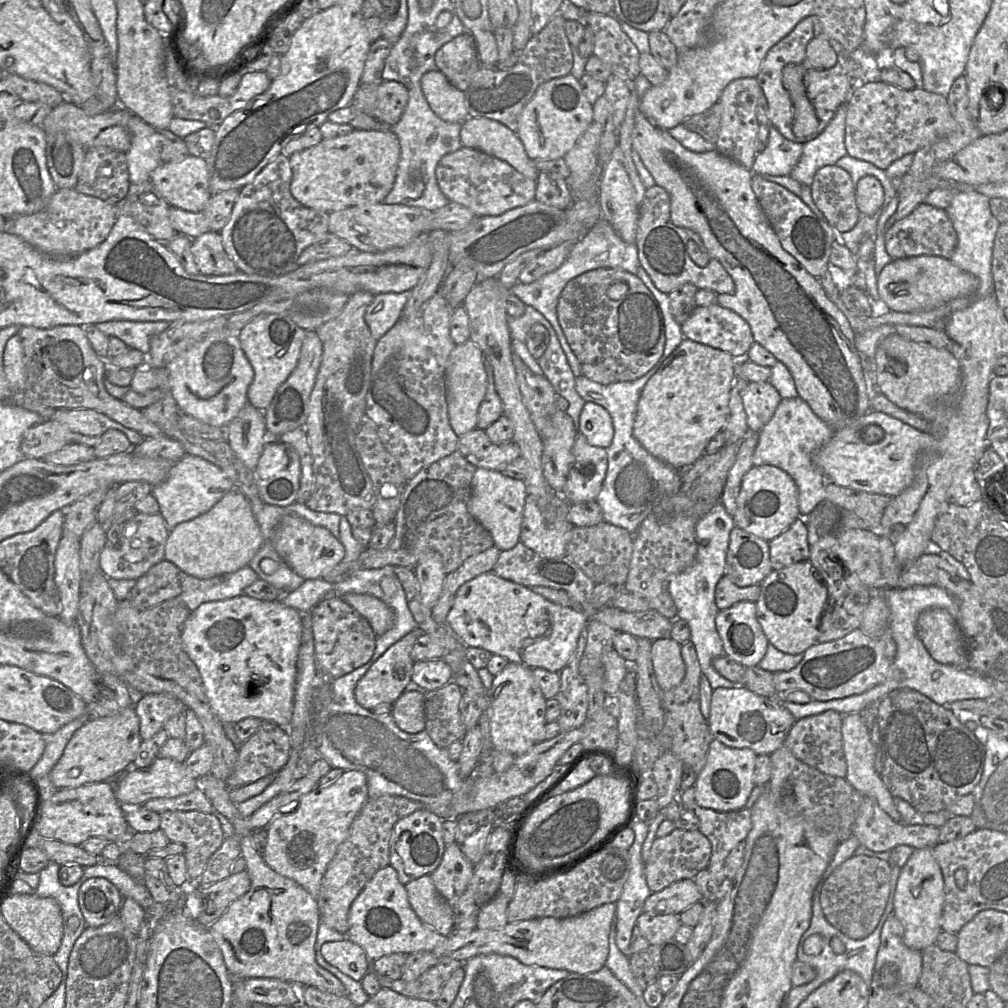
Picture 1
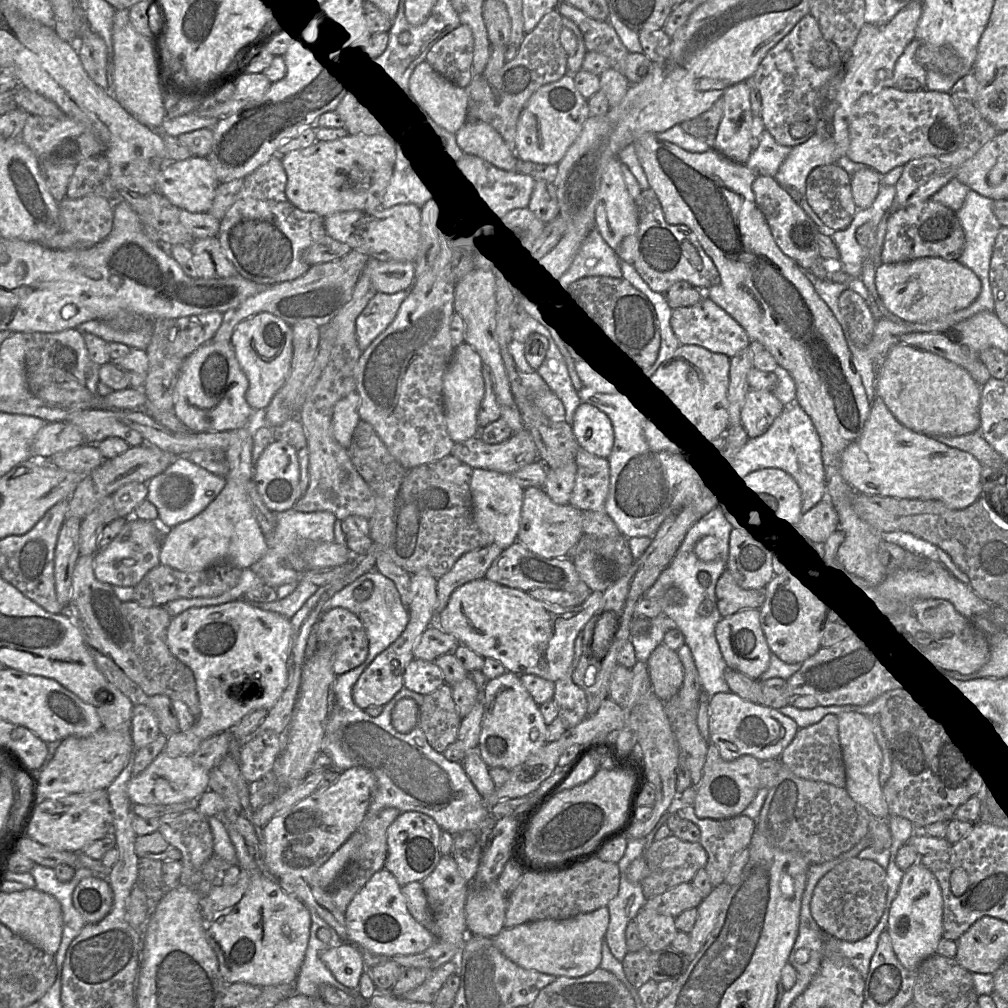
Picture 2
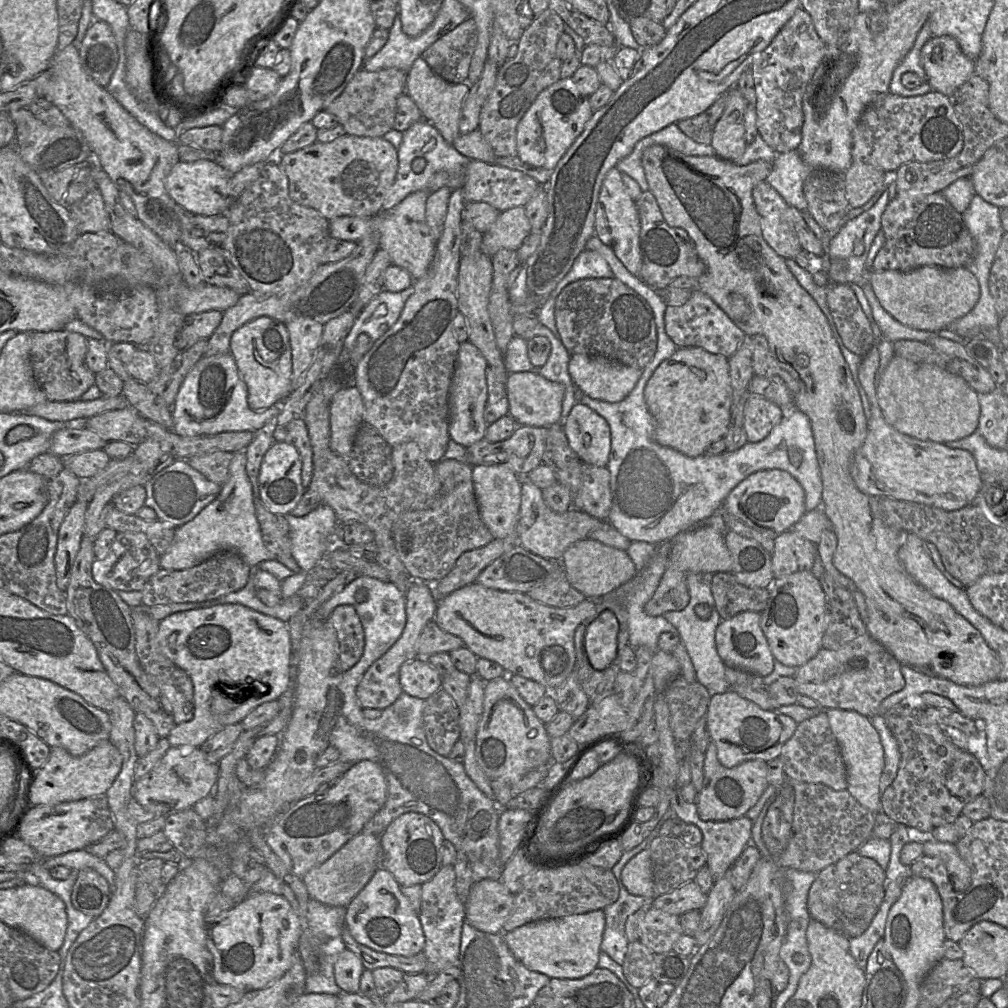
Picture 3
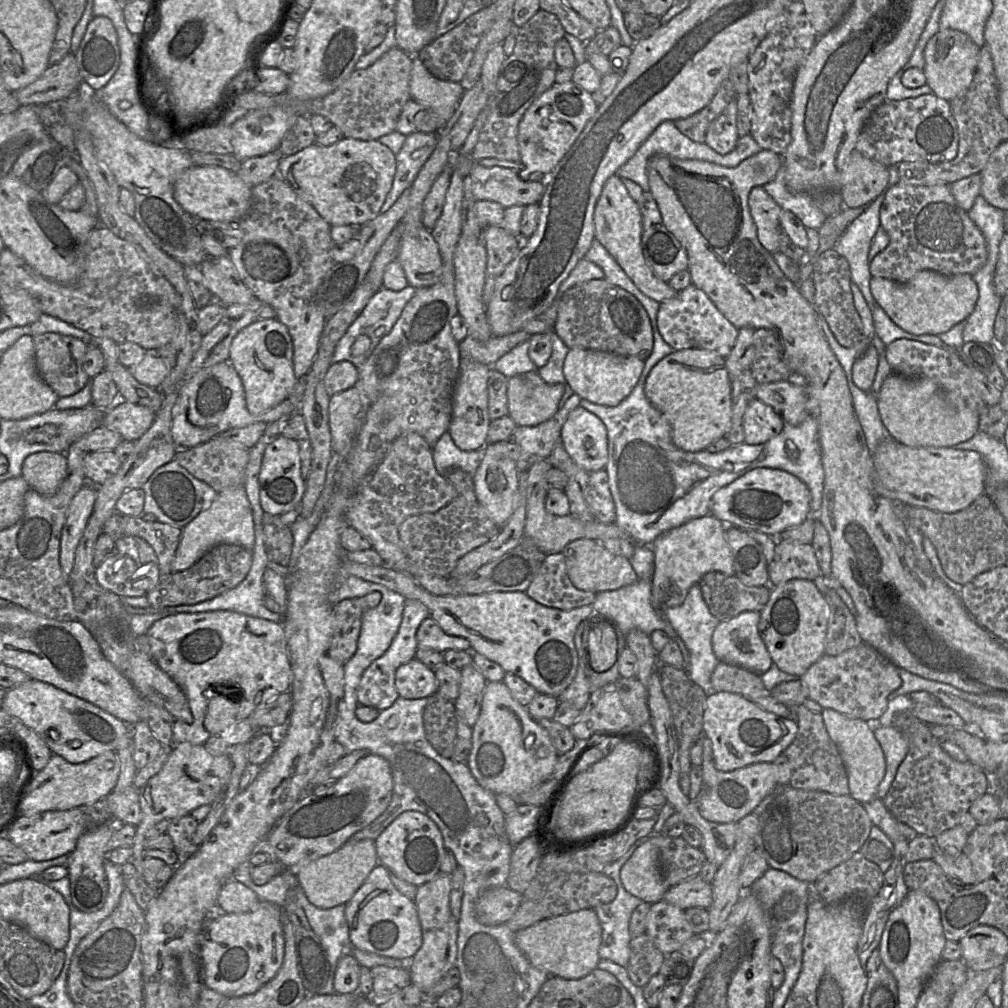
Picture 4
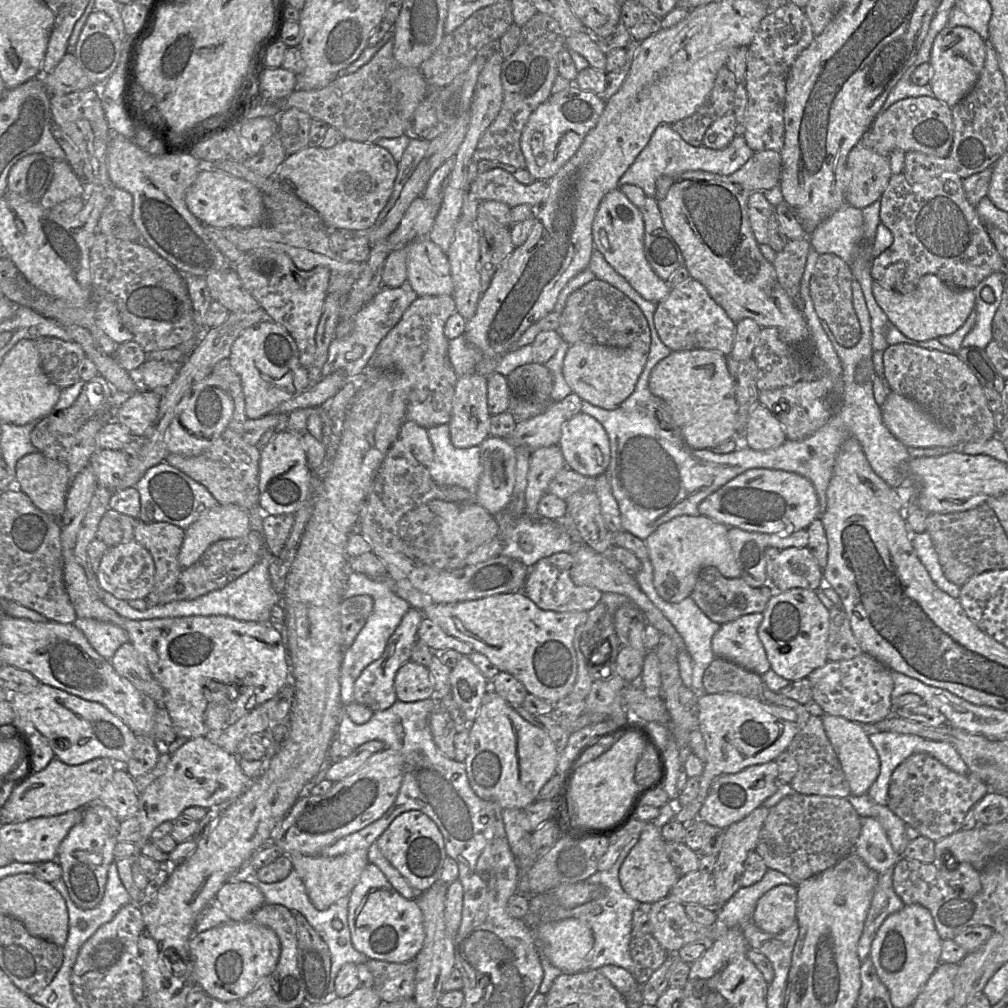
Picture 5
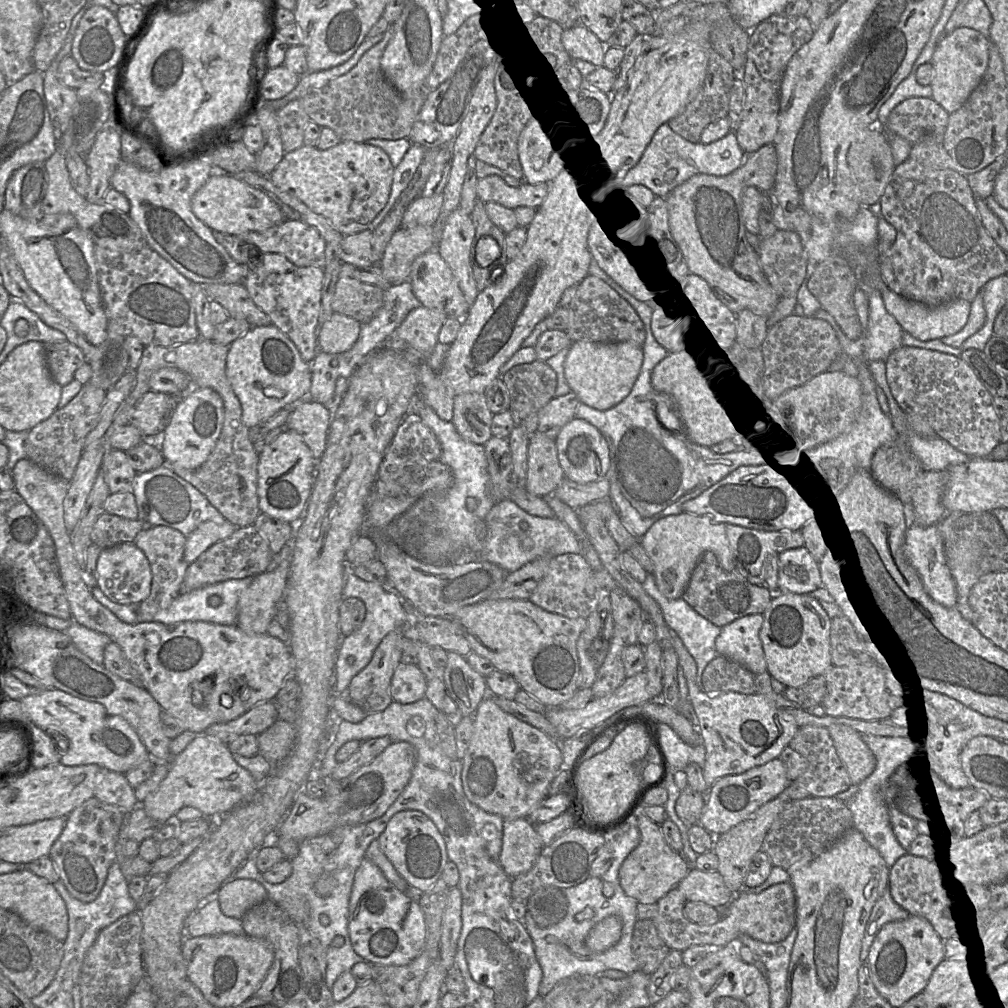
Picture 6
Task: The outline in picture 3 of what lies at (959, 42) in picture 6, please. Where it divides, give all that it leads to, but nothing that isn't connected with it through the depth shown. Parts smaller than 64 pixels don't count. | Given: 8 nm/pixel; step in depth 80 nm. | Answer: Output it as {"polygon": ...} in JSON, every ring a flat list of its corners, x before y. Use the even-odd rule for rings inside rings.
{"polygon":[[951,36,931,37,921,49,921,64,932,90,950,97,973,74,975,61,967,57]]}

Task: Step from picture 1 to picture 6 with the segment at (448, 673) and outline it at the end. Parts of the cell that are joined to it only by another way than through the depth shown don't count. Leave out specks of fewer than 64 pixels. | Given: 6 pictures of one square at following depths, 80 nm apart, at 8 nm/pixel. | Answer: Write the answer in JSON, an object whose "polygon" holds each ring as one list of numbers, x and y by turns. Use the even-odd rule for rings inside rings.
{"polygon":[[399,663,390,686,390,693,395,702,414,703,425,697,427,678,415,664]]}

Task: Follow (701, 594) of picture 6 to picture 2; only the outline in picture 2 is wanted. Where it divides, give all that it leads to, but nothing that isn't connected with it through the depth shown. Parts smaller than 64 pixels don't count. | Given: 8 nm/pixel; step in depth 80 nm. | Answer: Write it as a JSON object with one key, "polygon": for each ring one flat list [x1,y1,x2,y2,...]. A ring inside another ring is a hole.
{"polygon":[[728,570,719,577,715,588,717,608,722,617,744,609,760,609,766,597,765,588,743,589]]}

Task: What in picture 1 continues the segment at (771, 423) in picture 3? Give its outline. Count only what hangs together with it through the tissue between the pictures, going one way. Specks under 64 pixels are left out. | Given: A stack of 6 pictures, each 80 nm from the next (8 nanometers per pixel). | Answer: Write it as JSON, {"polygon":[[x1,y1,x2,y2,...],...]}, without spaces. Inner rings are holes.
{"polygon":[[750,382,742,400,751,432,760,432,773,417,781,397,770,382]]}

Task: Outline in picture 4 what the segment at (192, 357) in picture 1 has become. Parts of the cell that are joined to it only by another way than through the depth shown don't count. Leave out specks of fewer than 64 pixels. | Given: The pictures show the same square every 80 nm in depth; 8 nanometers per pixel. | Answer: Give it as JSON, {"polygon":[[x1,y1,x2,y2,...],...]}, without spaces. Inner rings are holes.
{"polygon":[[228,362,204,368,183,383,173,409,171,435,177,448,192,448,208,442,214,436,233,428,242,428,256,422,270,424,282,416,291,416,294,407,289,399,259,414,252,415,247,409,245,391,241,379]]}

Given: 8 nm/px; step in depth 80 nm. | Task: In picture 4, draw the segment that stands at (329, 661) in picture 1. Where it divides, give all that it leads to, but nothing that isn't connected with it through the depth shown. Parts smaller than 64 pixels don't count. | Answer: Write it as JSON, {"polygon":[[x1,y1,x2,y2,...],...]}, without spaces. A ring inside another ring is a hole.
{"polygon":[[380,592,363,597,345,599,334,606,334,633,329,655,345,664,356,652,360,635,362,615,381,601]]}

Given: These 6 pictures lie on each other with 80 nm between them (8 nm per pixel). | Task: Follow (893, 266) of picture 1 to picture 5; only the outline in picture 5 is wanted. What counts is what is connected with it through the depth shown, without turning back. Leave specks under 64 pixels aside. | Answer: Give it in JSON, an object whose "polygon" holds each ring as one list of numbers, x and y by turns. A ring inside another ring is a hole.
{"polygon":[[934,274,923,275,909,294,884,288,876,281,873,281,872,292,890,323,906,337,917,341,937,339,957,331,975,308,976,300,974,289,953,288]]}

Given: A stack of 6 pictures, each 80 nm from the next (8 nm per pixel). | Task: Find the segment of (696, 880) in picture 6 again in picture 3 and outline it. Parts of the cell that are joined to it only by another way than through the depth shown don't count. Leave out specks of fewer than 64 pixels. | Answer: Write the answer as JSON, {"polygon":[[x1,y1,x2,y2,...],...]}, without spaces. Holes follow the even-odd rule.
{"polygon":[[692,880,671,892,657,896,648,902,648,906,680,916,690,910,701,910,707,898,708,895,703,893,698,884]]}

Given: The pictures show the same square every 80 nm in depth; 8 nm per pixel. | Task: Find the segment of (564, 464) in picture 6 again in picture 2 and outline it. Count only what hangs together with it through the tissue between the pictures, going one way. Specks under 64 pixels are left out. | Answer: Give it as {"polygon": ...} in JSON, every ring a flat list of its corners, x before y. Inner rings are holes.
{"polygon":[[581,403,571,427,580,448,608,459,614,444,614,430,603,411,591,404]]}

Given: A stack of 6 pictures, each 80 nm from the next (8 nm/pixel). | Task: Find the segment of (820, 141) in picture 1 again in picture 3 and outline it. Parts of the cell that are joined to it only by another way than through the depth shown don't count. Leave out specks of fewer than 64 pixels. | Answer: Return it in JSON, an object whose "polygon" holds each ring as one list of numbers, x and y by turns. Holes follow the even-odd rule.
{"polygon":[[797,150,778,154,773,162,773,170,766,179,790,206,799,211,807,211,804,183,814,168,803,162]]}

